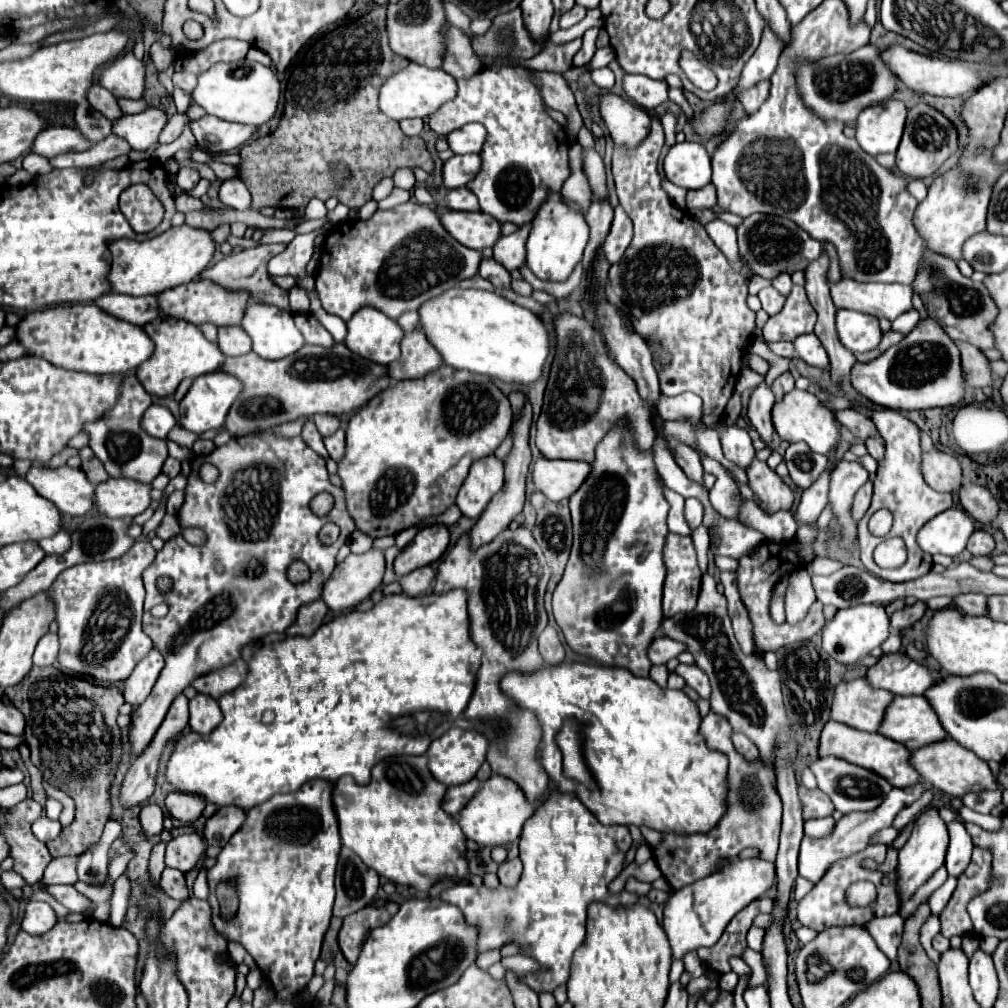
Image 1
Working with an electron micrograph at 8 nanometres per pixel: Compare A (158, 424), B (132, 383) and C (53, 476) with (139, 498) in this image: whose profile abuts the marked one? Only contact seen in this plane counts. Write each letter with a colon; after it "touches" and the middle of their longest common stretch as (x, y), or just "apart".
A: apart
B: touches (131, 479)
C: touches (93, 498)

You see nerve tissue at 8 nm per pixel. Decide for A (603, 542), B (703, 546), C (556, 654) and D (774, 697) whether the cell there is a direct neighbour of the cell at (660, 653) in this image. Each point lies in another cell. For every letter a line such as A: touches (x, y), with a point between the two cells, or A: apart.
A: touches (648, 650)
B: apart
C: apart
D: touches (676, 639)

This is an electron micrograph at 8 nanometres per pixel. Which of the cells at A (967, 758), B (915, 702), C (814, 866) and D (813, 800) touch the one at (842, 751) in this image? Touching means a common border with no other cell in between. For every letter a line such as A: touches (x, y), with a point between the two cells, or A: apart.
A: touches (913, 767)
B: touches (894, 740)
C: touches (908, 786)
D: apart

